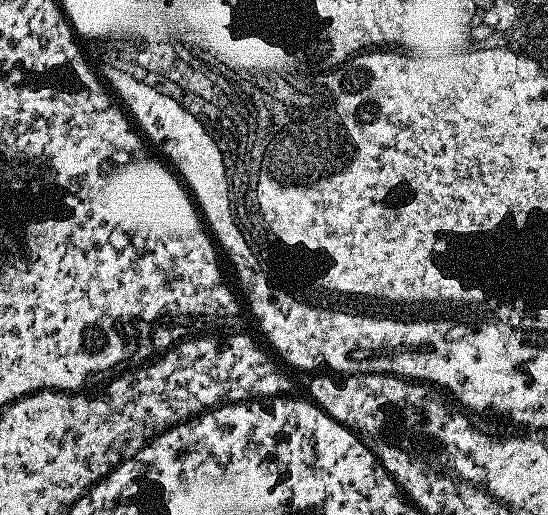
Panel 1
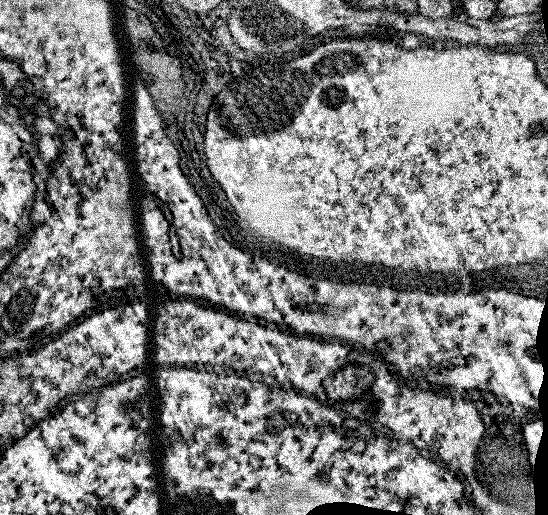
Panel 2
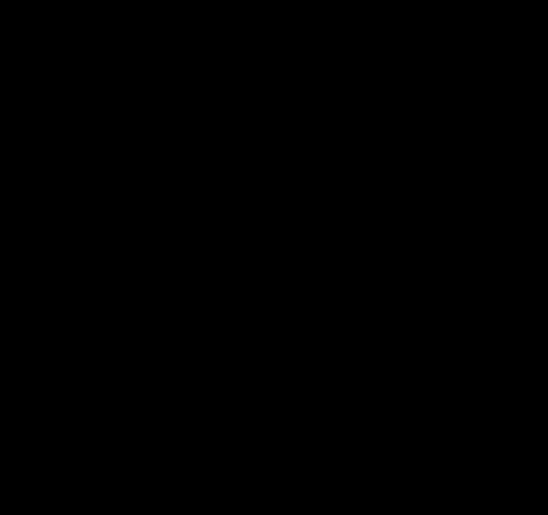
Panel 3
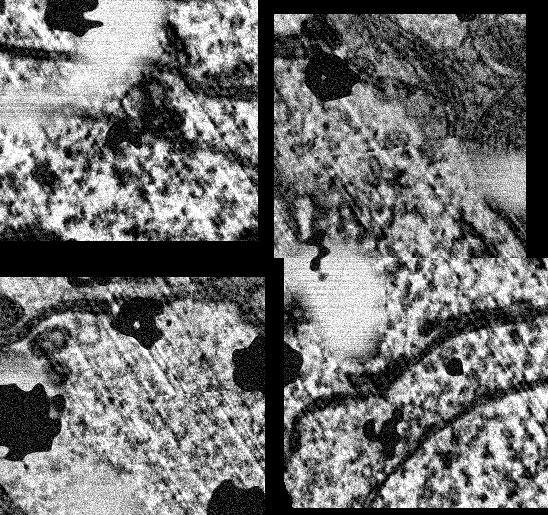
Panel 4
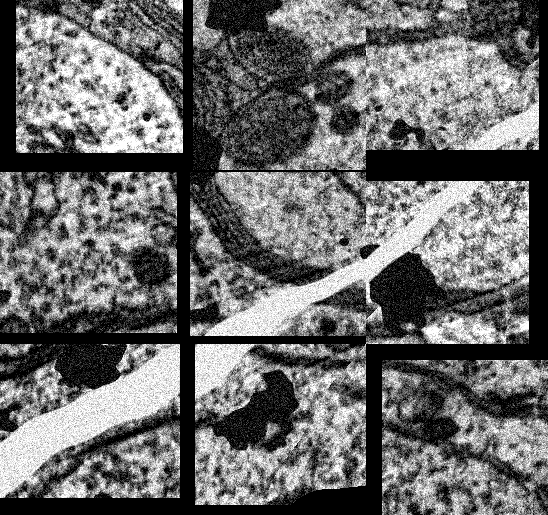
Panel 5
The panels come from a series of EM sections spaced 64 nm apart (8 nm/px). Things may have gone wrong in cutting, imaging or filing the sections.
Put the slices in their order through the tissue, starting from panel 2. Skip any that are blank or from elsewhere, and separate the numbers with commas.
2, 4, 5, 1

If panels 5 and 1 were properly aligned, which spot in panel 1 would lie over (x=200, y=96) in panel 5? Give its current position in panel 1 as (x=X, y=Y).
(x=249, y=113)

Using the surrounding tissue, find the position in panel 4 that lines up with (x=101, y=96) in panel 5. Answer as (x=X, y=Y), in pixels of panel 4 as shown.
(x=348, y=136)

